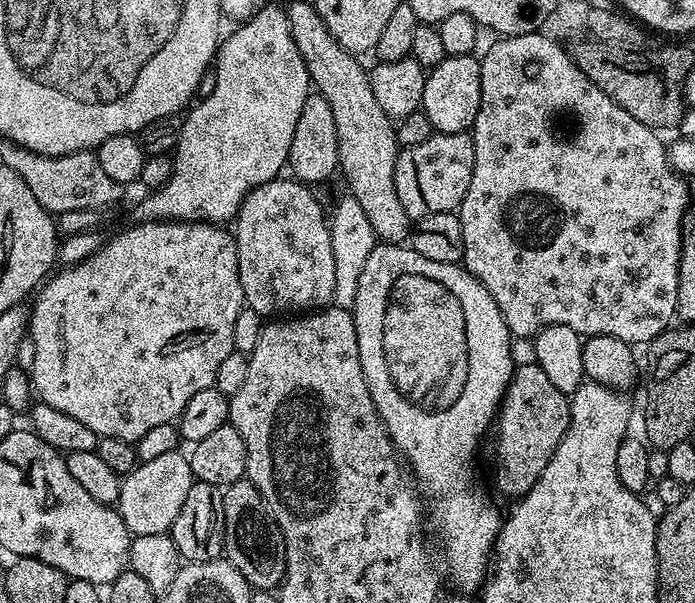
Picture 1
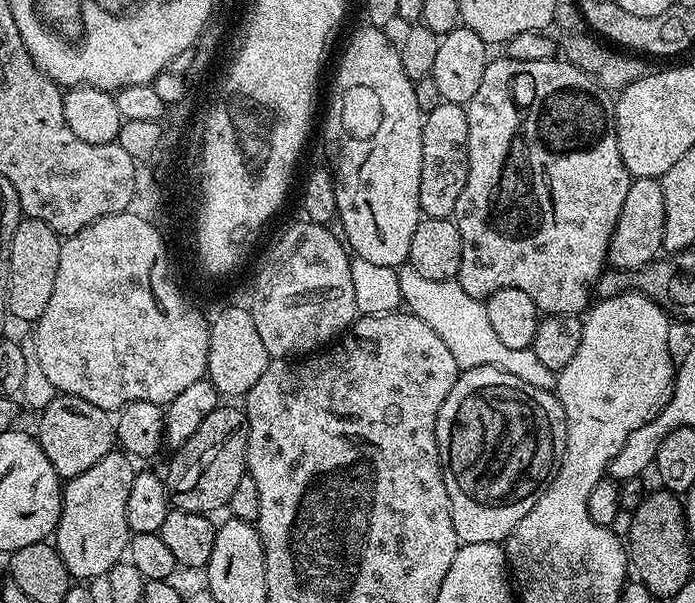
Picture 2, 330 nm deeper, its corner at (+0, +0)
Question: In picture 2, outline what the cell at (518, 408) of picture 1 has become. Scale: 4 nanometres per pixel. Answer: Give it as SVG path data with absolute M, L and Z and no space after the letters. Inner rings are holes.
M494 366L466 368L457 375L450 394L446 394L446 402L442 402L442 410L438 410L436 445L440 455L442 474L446 482L446 494L450 498L450 514L454 522L454 530L458 534L461 544L473 544L474 542L500 544L507 541L514 526L518 526L518 522L522 522L522 518L526 518L526 514L530 514L530 510L534 510L534 502L538 502L538 498L542 498L542 494L546 494L550 482L554 482L560 469L570 423L569 417L564 417L564 408L560 405L559 399L561 400L561 397L555 391L547 392L538 386L530 386L530 382L522 382L522 378L514 378L514 374L506 374L506 370L498 370Z

